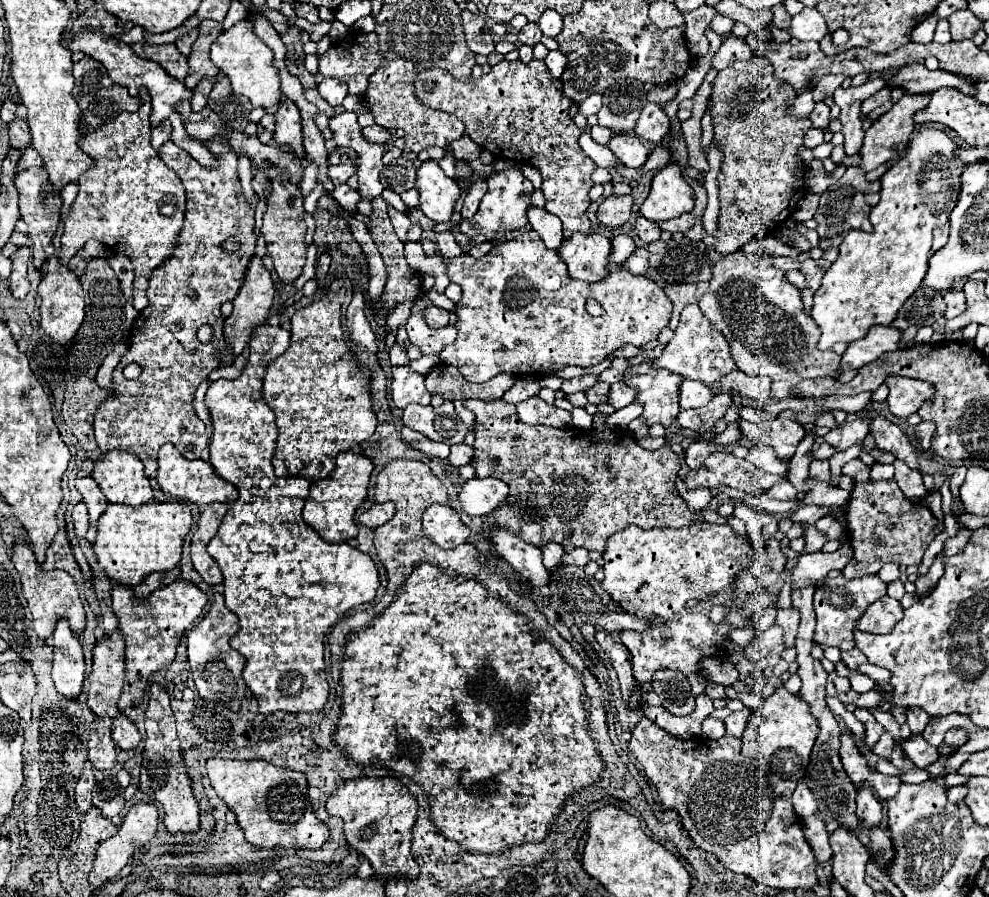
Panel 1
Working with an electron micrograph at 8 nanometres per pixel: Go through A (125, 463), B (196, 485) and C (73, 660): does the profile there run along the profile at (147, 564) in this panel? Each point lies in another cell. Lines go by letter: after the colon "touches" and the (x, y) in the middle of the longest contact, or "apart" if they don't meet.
A: touches (130, 505)
B: touches (183, 502)
C: apart

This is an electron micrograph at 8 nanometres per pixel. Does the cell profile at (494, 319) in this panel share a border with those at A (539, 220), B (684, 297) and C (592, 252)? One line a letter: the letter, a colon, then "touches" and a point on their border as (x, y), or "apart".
A: touches (541, 238)
B: touches (671, 305)
C: touches (571, 276)

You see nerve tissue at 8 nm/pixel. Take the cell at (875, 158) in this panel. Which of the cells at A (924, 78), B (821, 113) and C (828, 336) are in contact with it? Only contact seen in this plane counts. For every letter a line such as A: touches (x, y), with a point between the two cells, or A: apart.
A: touches (917, 93)
B: apart
C: touches (902, 153)

